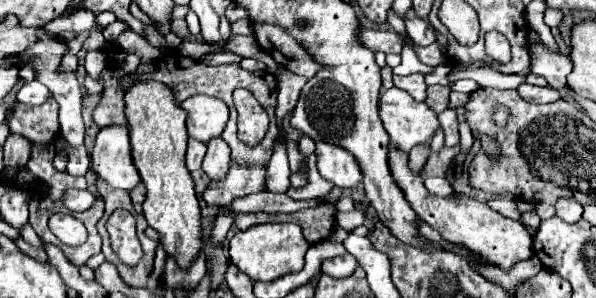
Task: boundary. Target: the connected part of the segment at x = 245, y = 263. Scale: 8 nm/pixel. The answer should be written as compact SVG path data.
M256 224L230 238L230 260L252 280L272 282L290 272L298 272L304 266L304 254L308 248L310 244L306 244L298 224Z

